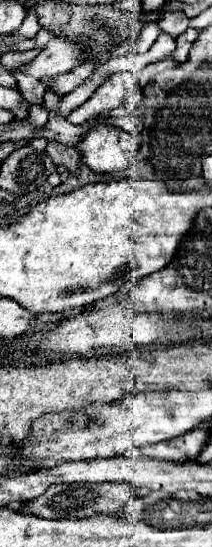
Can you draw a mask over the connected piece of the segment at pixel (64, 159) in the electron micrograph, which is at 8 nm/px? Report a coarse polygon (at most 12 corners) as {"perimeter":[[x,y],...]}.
{"perimeter":[[51,141],[45,151],[55,165],[69,173],[79,165],[81,155],[75,147]]}

